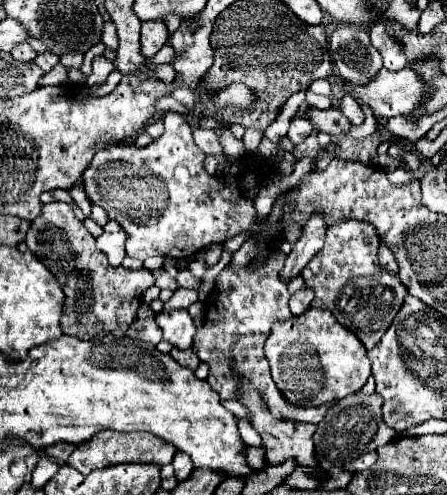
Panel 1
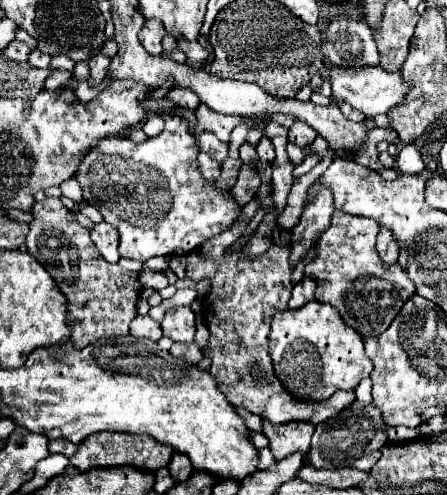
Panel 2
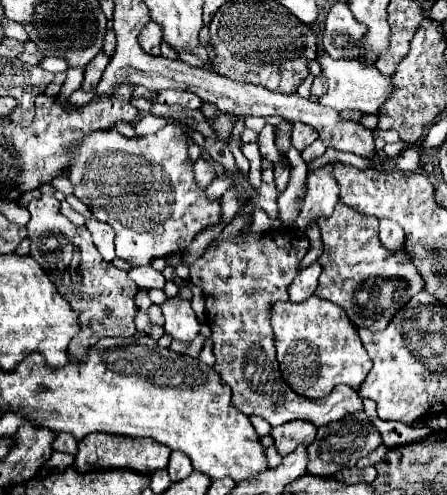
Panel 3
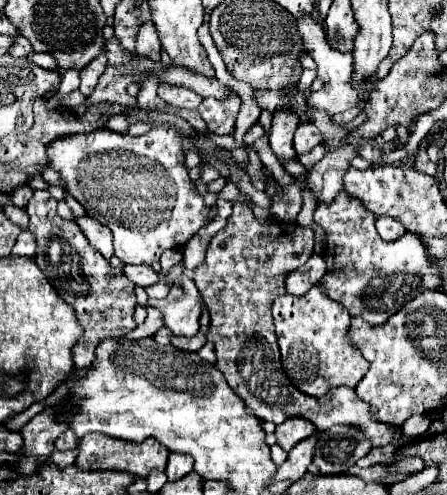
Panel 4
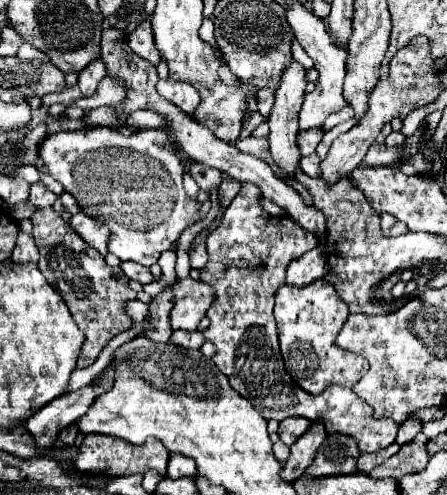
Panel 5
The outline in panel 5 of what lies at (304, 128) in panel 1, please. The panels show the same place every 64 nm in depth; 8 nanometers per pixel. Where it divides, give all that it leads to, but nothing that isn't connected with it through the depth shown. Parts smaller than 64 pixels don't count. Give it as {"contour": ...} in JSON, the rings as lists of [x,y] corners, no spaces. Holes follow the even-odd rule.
{"contour":[[[308,128],[304,132],[298,132],[298,148],[300,148],[300,154],[302,156],[308,156],[316,150],[316,146],[320,144],[324,136],[324,130],[322,128]]]}

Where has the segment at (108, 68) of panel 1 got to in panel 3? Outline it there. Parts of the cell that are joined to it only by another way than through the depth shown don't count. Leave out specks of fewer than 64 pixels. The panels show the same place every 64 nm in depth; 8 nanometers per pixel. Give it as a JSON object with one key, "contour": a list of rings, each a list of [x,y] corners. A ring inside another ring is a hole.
{"contour":[[[104,52],[96,54],[96,58],[92,58],[92,60],[90,60],[90,64],[86,66],[84,84],[82,84],[82,90],[84,90],[84,92],[94,92],[94,88],[98,86],[100,78],[102,78],[102,72],[104,72],[104,68],[106,68],[108,60],[110,60],[110,58],[108,58]]]}

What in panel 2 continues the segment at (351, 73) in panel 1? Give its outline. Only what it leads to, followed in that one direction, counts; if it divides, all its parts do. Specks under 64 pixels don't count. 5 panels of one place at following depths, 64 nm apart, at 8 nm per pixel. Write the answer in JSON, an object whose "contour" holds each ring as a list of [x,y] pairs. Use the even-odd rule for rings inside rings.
{"contour":[[[336,16],[324,34],[324,54],[338,68],[378,66],[380,56],[372,30],[364,22]]]}

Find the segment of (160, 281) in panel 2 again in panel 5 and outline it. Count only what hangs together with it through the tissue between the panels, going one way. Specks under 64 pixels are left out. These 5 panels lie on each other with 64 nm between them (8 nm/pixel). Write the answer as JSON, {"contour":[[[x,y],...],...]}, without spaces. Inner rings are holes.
{"contour":[[[124,262],[120,268],[124,270],[124,274],[126,274],[130,280],[136,280],[136,282],[140,282],[140,284],[148,284],[148,282],[154,280],[150,268],[146,268],[146,266],[132,264],[132,262]]]}

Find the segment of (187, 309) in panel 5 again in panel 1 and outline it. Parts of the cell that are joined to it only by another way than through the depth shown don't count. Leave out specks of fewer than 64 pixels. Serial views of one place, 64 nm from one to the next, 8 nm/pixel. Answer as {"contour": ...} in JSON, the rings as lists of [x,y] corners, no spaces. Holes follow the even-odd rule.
{"contour":[[[172,310],[172,312],[164,312],[156,316],[156,324],[162,330],[162,340],[170,342],[174,348],[190,348],[194,334],[196,334],[196,326],[194,320],[190,318],[188,310]]]}

